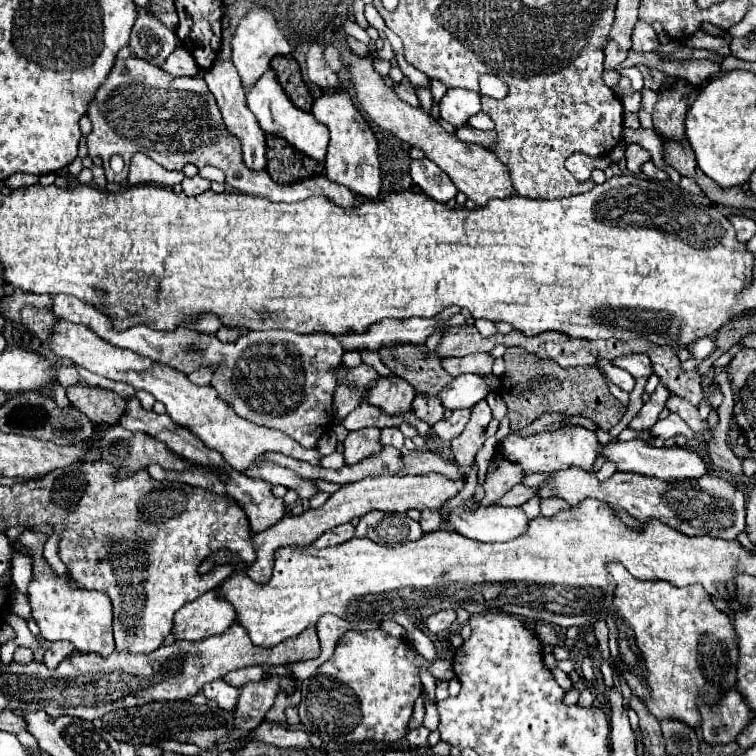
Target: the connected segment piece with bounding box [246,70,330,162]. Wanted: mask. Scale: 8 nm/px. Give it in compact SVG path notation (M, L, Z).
M266 70L266 74L262 74L262 78L248 90L246 98L248 98L250 110L258 118L258 122L260 122L264 132L276 134L278 138L288 140L294 148L298 148L300 152L308 154L310 158L314 158L318 162L324 162L326 146L328 146L328 140L330 140L330 132L326 130L326 126L322 126L314 118L314 114L310 114L306 110L298 110L294 106L294 102L290 102L290 98L286 98L286 92L282 90L274 70Z

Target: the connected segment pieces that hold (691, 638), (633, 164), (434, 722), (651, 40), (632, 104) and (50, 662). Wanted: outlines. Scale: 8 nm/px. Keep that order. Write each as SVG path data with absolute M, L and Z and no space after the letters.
M610 562L608 566L616 588L614 602L606 616L610 628L610 654L616 660L626 684L632 692L644 700L646 708L658 718L676 718L692 728L700 724L700 712L696 700L702 696L706 702L714 702L726 690L736 684L738 648L734 642L734 626L728 614L720 612L702 586L676 588L670 582L646 582L634 578L622 564Z
M638 144L626 146L626 162L628 162L628 170L632 174L640 174L640 166L648 160L650 160L650 152L644 150L642 146L638 146Z
M424 696L424 700L426 700L426 716L424 716L424 726L428 728L428 730L436 730L436 726L438 726L438 710L436 710L436 704L432 702L432 700L428 700L426 696Z
M642 20L636 22L634 30L632 30L632 50L636 52L654 52L658 50L660 42L658 36L654 32L654 28Z
M628 86L628 88L618 88L616 92L618 92L618 96L620 96L622 104L624 104L624 110L628 110L628 112L638 112L640 100L642 100L642 94L640 94L638 90L634 90L634 88Z
M54 642L54 644L48 644L46 656L44 656L44 664L48 668L56 668L70 654L74 654L72 642Z

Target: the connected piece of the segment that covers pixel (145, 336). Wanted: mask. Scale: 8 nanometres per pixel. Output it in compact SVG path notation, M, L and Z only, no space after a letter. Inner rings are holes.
M66 294L54 296L52 314L58 320L84 324L102 340L162 362L182 374L192 374L200 368L214 368L210 386L216 388L220 398L230 404L236 414L254 424L282 430L304 448L316 448L320 436L334 424L334 370L342 362L344 348L332 334L298 334L288 330L244 332L236 342L224 344L214 334L188 328L158 332L150 326L132 326L124 332L116 332L102 312Z

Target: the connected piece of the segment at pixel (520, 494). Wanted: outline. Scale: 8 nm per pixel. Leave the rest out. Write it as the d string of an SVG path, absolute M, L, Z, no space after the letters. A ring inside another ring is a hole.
M518 484L516 488L512 488L506 498L500 498L496 504L504 504L504 506L522 506L524 502L528 502L530 498L534 498L538 494L536 488L526 488L522 484Z

